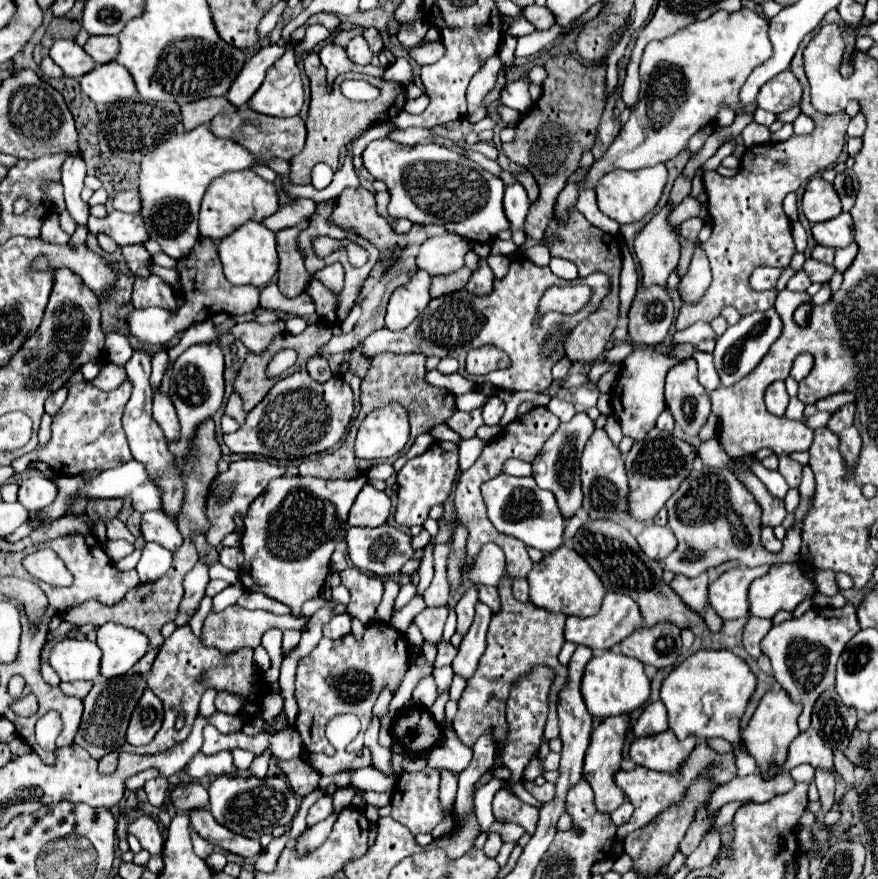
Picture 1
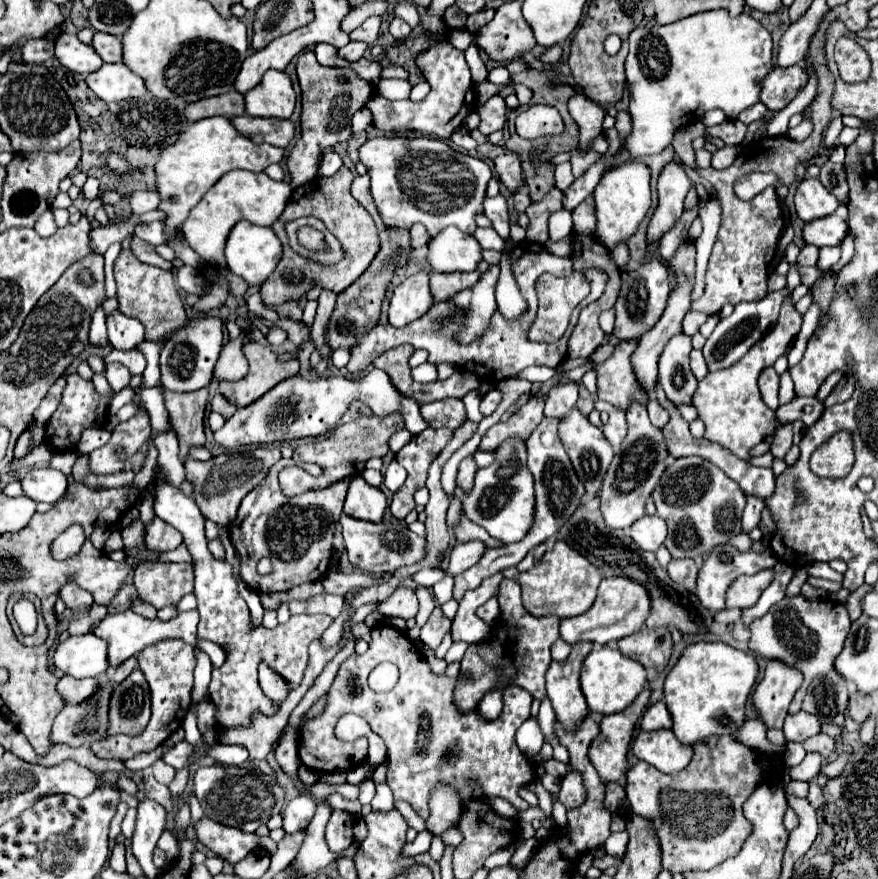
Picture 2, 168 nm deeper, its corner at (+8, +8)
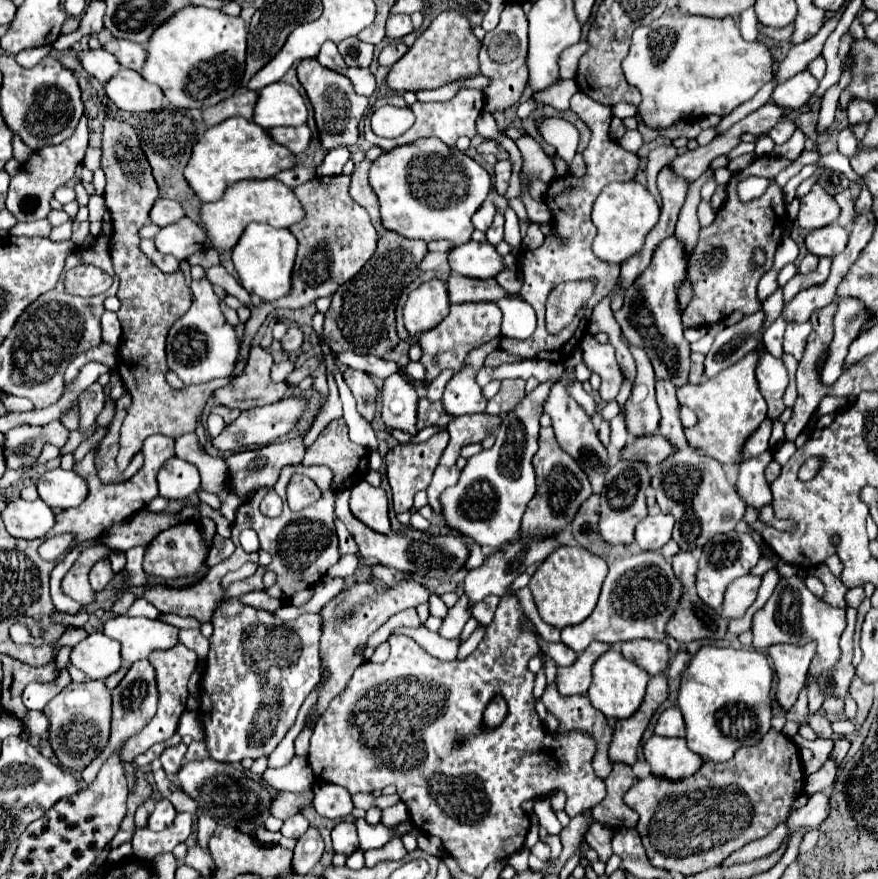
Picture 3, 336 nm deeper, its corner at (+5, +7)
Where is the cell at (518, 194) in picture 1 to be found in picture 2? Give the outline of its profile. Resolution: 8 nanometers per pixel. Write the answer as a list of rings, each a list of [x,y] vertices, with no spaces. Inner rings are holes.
[[[503,194],[485,198],[485,216],[493,222],[493,228],[503,240],[509,240],[509,208]]]

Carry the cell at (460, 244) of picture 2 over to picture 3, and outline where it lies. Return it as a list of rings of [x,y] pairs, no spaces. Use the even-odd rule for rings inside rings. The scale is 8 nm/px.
[[[468,241],[462,247],[454,247],[448,261],[452,271],[476,279],[494,279],[504,269],[502,255],[488,241]]]

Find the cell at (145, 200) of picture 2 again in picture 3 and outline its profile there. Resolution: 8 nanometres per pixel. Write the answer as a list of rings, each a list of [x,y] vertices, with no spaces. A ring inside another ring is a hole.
[[[158,199],[154,203],[154,209],[150,211],[150,221],[156,223],[158,227],[166,227],[170,223],[176,223],[178,219],[182,219],[186,213],[182,209],[182,205],[174,199]]]

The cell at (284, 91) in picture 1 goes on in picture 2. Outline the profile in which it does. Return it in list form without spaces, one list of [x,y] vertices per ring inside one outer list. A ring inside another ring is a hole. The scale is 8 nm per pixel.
[[[267,70],[261,82],[245,94],[245,112],[261,118],[289,118],[295,108],[295,90],[285,70]]]

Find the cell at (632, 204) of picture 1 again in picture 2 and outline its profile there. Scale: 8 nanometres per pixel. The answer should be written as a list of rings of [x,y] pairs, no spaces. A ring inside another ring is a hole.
[[[623,162],[619,166],[609,168],[599,184],[595,186],[595,216],[597,216],[597,230],[595,236],[607,246],[613,248],[617,242],[625,242],[639,226],[643,216],[651,206],[651,190],[649,190],[651,170],[645,162]]]

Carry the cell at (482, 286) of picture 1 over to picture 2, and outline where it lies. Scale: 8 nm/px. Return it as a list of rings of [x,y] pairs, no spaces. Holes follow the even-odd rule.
[[[491,266],[485,274],[481,274],[477,284],[473,284],[471,288],[465,288],[453,296],[453,302],[457,306],[469,310],[467,324],[459,332],[461,342],[475,340],[487,328],[489,318],[497,310],[497,302],[495,302],[497,280],[499,280],[499,266]]]

